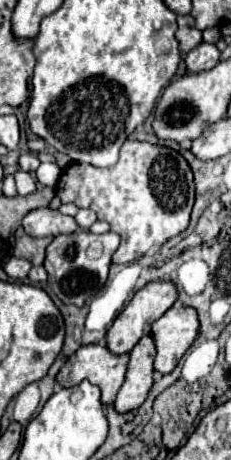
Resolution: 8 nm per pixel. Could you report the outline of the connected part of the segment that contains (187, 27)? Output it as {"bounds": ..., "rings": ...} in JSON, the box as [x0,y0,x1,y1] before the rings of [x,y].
{"bounds":[176,16,202,52],"rings":[[[178,16],[176,38],[180,42],[182,52],[190,52],[192,48],[196,48],[202,42],[202,32],[194,26],[192,16]]]}

